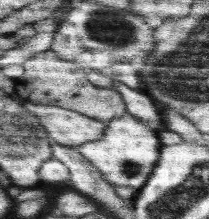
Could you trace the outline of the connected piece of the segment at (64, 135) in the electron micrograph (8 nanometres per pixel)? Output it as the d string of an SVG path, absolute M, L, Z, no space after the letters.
M25 100L19 102L23 102L21 107L25 111L39 119L41 127L55 143L68 147L78 147L80 144L100 139L109 124L54 104Z

